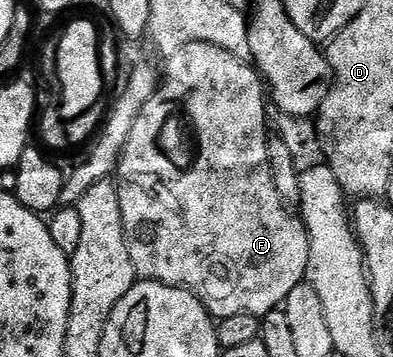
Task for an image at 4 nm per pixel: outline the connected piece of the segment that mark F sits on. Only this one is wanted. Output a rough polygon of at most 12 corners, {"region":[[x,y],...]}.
{"region":[[167,57],[114,173],[140,280],[277,311],[310,238],[266,85]]}

